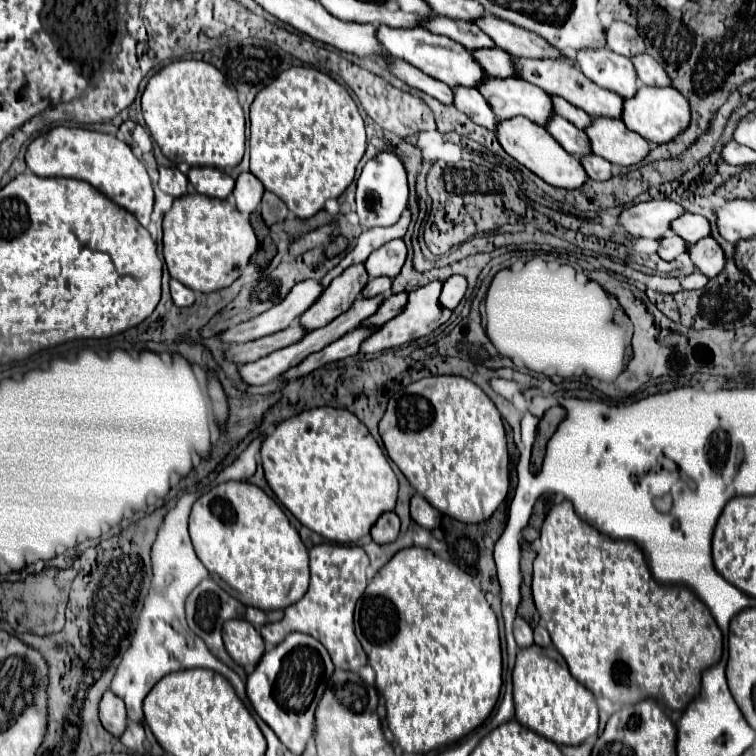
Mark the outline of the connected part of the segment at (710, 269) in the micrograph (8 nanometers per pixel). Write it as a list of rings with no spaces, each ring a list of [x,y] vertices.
[[[705,237],[703,241],[697,241],[695,245],[689,245],[687,253],[689,253],[689,257],[695,265],[695,271],[699,271],[707,277],[715,277],[717,273],[721,273],[721,269],[725,265],[723,251],[717,245],[717,241],[711,239],[711,237]]]

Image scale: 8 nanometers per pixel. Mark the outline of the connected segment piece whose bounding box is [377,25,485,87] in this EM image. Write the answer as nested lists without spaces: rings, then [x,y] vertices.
[[[387,25],[377,27],[377,35],[379,35],[379,43],[385,47],[387,53],[411,63],[413,67],[421,69],[423,73],[427,73],[451,87],[453,85],[477,87],[481,77],[485,75],[485,71],[477,65],[477,61],[471,57],[471,53],[463,45],[451,41],[449,37],[435,35],[427,29],[391,29]]]

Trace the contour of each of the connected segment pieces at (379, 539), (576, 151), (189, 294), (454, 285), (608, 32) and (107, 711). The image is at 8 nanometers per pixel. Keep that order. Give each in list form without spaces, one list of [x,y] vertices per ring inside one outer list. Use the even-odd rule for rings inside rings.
[[[395,511],[383,513],[371,527],[371,537],[375,543],[391,543],[399,533],[399,517]]]
[[[555,115],[555,117],[551,117],[551,121],[547,121],[545,129],[551,133],[551,137],[555,137],[555,141],[559,141],[559,145],[567,153],[571,153],[575,157],[583,157],[583,155],[591,153],[587,135],[581,129],[577,129],[575,125],[571,125],[567,119]]]
[[[171,279],[171,297],[177,307],[189,307],[195,301],[195,293],[175,279]]]
[[[461,275],[449,277],[449,279],[443,283],[443,289],[441,289],[441,295],[439,295],[439,303],[441,303],[445,309],[451,309],[451,311],[453,311],[453,309],[459,305],[459,301],[463,299],[465,289],[467,289],[465,277],[461,277]]]
[[[613,21],[609,27],[605,27],[605,41],[611,51],[625,55],[625,57],[633,57],[633,55],[645,51],[643,37],[629,23]]]
[[[107,691],[103,697],[101,697],[101,703],[99,703],[99,719],[101,719],[101,725],[115,737],[119,737],[123,731],[125,731],[125,719],[127,719],[127,713],[125,713],[125,705],[123,701],[113,695],[111,691]]]

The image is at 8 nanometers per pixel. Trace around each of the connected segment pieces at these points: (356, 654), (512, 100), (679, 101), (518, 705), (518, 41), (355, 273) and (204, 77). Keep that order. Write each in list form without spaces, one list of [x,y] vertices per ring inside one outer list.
[[[321,543],[311,547],[311,585],[301,601],[289,605],[285,609],[285,617],[277,623],[267,623],[261,627],[261,637],[267,647],[279,645],[289,633],[301,631],[315,637],[329,653],[331,661],[337,669],[359,671],[367,663],[367,655],[355,637],[353,629],[353,609],[357,599],[363,595],[367,585],[367,565],[369,557],[359,545],[337,545],[337,543]]]
[[[487,75],[487,85],[479,85],[479,91],[501,121],[523,115],[537,125],[545,125],[547,117],[553,113],[549,95],[541,87],[535,87],[523,79],[497,79]]]
[[[639,85],[635,97],[623,99],[623,123],[627,125],[627,129],[639,133],[651,143],[669,143],[677,133],[681,133],[689,125],[689,117],[691,113],[687,99],[673,87]]]
[[[541,647],[519,651],[513,669],[513,701],[515,719],[557,745],[581,745],[587,737],[597,735],[599,715],[595,697],[571,677],[567,663],[557,653],[545,653]]]
[[[483,15],[479,21],[473,21],[487,33],[499,49],[505,49],[507,53],[515,57],[535,57],[535,59],[549,59],[559,57],[559,51],[551,47],[543,37],[537,33],[531,33],[519,25],[511,25],[509,21],[503,21],[493,15]]]
[[[351,265],[349,269],[345,269],[339,277],[331,281],[329,287],[323,289],[319,301],[315,301],[315,305],[311,305],[311,309],[307,309],[307,313],[299,317],[299,325],[305,331],[315,331],[331,323],[331,319],[339,317],[351,307],[355,297],[365,287],[367,279],[369,277],[363,265]]]
[[[175,61],[155,73],[141,97],[145,123],[163,155],[191,167],[235,167],[245,149],[245,117],[237,91],[205,61]]]

